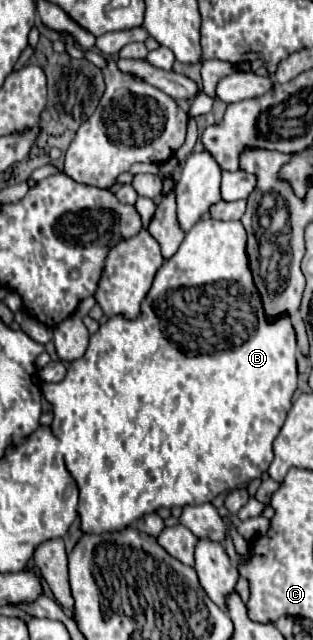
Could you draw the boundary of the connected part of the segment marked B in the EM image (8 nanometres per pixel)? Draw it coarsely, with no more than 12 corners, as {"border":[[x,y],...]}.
{"border":[[199,220],[59,384],[85,534],[259,478],[297,388]]}

